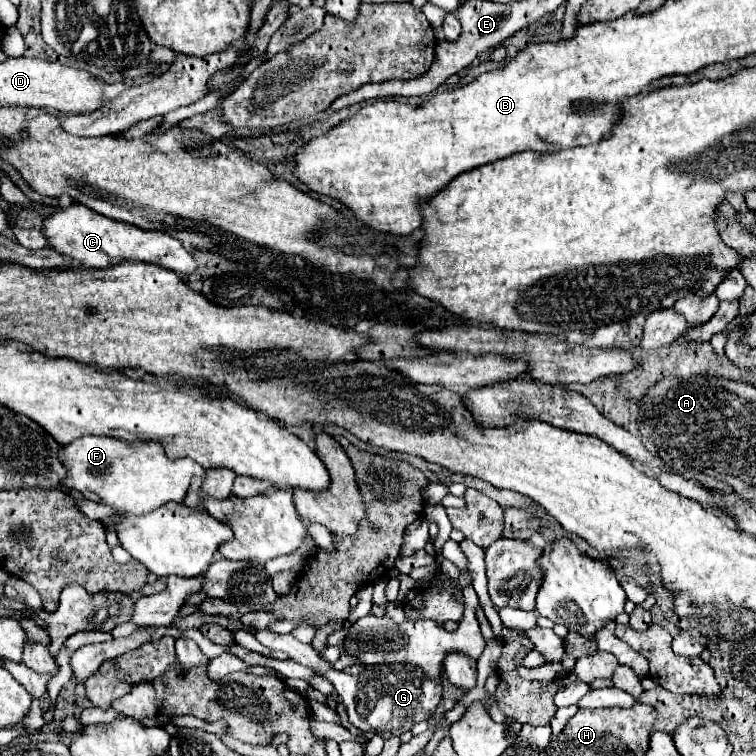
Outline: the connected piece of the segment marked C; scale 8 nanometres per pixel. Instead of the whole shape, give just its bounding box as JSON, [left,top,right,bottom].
[42,202,198,276]

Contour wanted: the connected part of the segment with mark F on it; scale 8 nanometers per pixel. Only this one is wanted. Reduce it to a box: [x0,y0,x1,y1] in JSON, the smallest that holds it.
[62,436,206,514]

